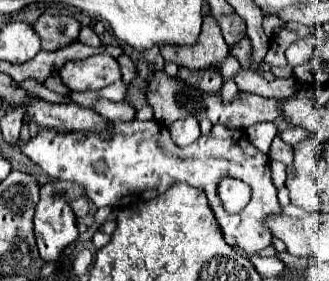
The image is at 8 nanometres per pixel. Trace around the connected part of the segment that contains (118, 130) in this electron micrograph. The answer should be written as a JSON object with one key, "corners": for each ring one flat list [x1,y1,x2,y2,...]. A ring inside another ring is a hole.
{"corners":[[110,120,108,132,110,138,106,140,96,132,62,134,56,130,40,130,28,142,18,140,16,146,52,178,80,184,86,190,86,198,92,200,96,208,126,208,160,196,174,182,186,182,206,192,218,224,228,226,222,228,222,232,230,246,242,248,246,256,252,256,272,242,272,232,266,228,264,220,272,214,282,214,282,206,278,204,276,188,270,180,270,158,250,144,242,128,226,128,216,124,210,134,200,136,184,148,176,146,168,134,168,128,156,120],[228,172,242,172,242,182,252,188,252,202,236,214,228,214,218,198,218,184,228,176]]}

